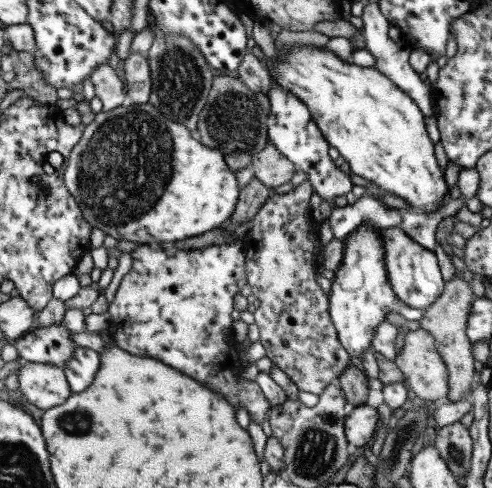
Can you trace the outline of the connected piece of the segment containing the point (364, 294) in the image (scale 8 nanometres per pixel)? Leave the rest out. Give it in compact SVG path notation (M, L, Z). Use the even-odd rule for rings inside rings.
M361 224L344 237L341 264L334 271L329 288L328 315L331 325L338 342L354 362L358 362L360 354L370 346L375 327L385 321L389 312L397 312L405 320L420 321L422 317L421 310L399 302L392 291L383 266L382 242L379 241L379 234L375 234L375 228L371 224Z

